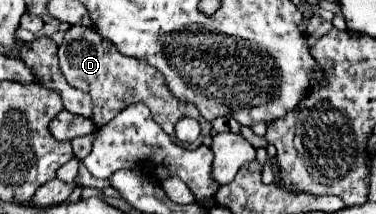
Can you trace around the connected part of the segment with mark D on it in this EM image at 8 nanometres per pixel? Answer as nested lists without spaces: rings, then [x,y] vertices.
[[[72,25],[64,35],[64,41],[58,49],[58,57],[60,57],[60,71],[66,77],[68,85],[76,87],[76,89],[80,89],[80,91],[84,91],[92,97],[92,103],[94,103],[92,119],[98,127],[112,121],[128,105],[144,103],[150,109],[154,121],[158,121],[160,127],[172,139],[176,139],[174,125],[176,125],[178,119],[182,119],[182,117],[196,119],[202,125],[202,133],[190,145],[192,149],[200,147],[202,139],[212,133],[212,125],[198,113],[198,109],[192,103],[184,103],[184,101],[178,101],[176,97],[172,97],[172,93],[166,87],[164,77],[154,67],[150,67],[144,61],[122,55],[110,41],[104,41],[92,27]]]

